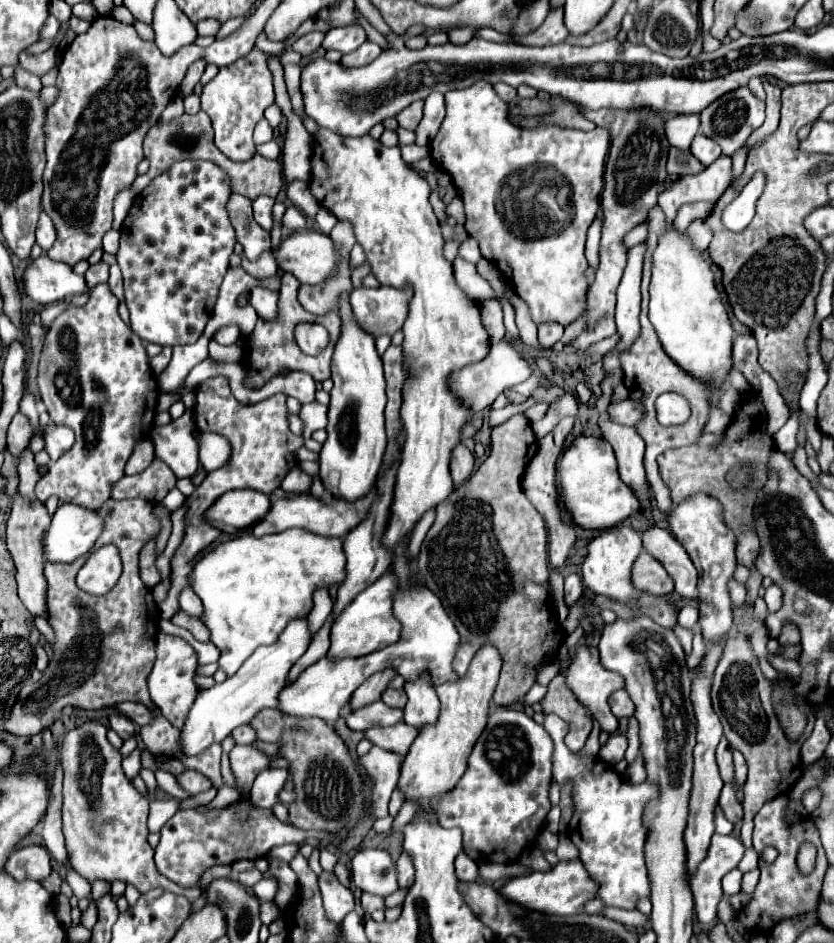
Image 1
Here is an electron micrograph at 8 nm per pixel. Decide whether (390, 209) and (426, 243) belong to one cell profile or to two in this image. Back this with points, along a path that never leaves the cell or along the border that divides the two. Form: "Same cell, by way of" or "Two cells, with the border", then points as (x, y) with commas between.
Same cell, by way of (409, 224)

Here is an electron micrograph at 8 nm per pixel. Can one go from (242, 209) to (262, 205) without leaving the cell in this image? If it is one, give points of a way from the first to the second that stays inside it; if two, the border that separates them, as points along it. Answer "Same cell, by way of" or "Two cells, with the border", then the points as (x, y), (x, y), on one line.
Two cells, with the border (253, 200), (253, 216), (256, 220), (256, 223), (258, 223), (258, 225), (260, 225), (262, 229), (265, 229), (266, 231), (271, 231)

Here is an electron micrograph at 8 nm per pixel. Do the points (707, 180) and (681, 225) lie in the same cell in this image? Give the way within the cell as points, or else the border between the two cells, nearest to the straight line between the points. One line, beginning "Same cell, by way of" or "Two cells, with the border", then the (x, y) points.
Two cells, with the border (672, 223), (676, 218), (678, 209), (680, 209), (682, 205), (697, 203), (700, 201), (717, 202)

